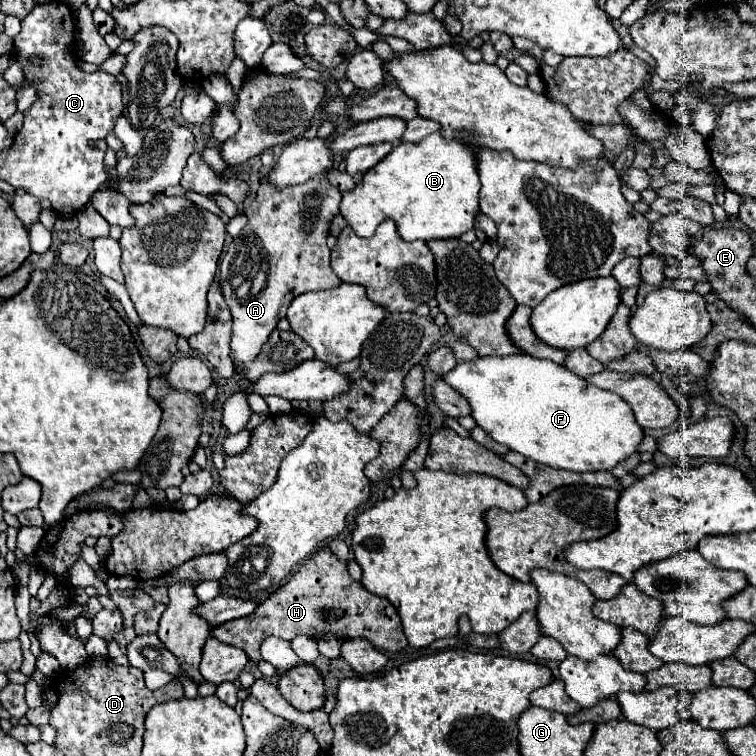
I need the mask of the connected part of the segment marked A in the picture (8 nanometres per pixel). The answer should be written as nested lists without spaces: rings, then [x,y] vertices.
[[[268,176],[260,180],[256,198],[244,208],[248,222],[242,228],[240,236],[234,238],[232,244],[228,244],[226,254],[220,262],[220,288],[234,320],[230,342],[232,348],[230,358],[234,366],[244,366],[258,358],[268,336],[276,328],[278,320],[286,316],[286,310],[296,296],[310,290],[330,290],[340,286],[340,278],[330,268],[330,248],[326,246],[328,228],[334,214],[338,214],[340,202],[342,202],[340,190],[330,186],[326,176],[316,176],[304,184],[286,188],[276,188],[268,180]]]

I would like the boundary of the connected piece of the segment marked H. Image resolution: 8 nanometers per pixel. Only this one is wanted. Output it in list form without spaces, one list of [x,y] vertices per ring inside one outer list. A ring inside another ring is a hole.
[[[324,546],[320,548],[312,558],[308,558],[298,572],[276,592],[272,592],[250,616],[236,618],[230,622],[224,622],[212,630],[212,636],[218,638],[224,644],[242,648],[250,660],[260,660],[260,646],[264,638],[268,636],[280,636],[282,640],[292,640],[294,636],[310,636],[310,638],[322,638],[322,636],[334,636],[338,640],[348,638],[366,638],[376,648],[384,652],[398,652],[406,648],[406,638],[402,634],[402,624],[398,610],[388,604],[386,598],[376,596],[368,592],[362,582],[352,580],[348,574],[346,562],[338,560],[336,554]],[[322,608],[338,608],[344,610],[344,616],[334,620],[322,620],[318,612]]]

